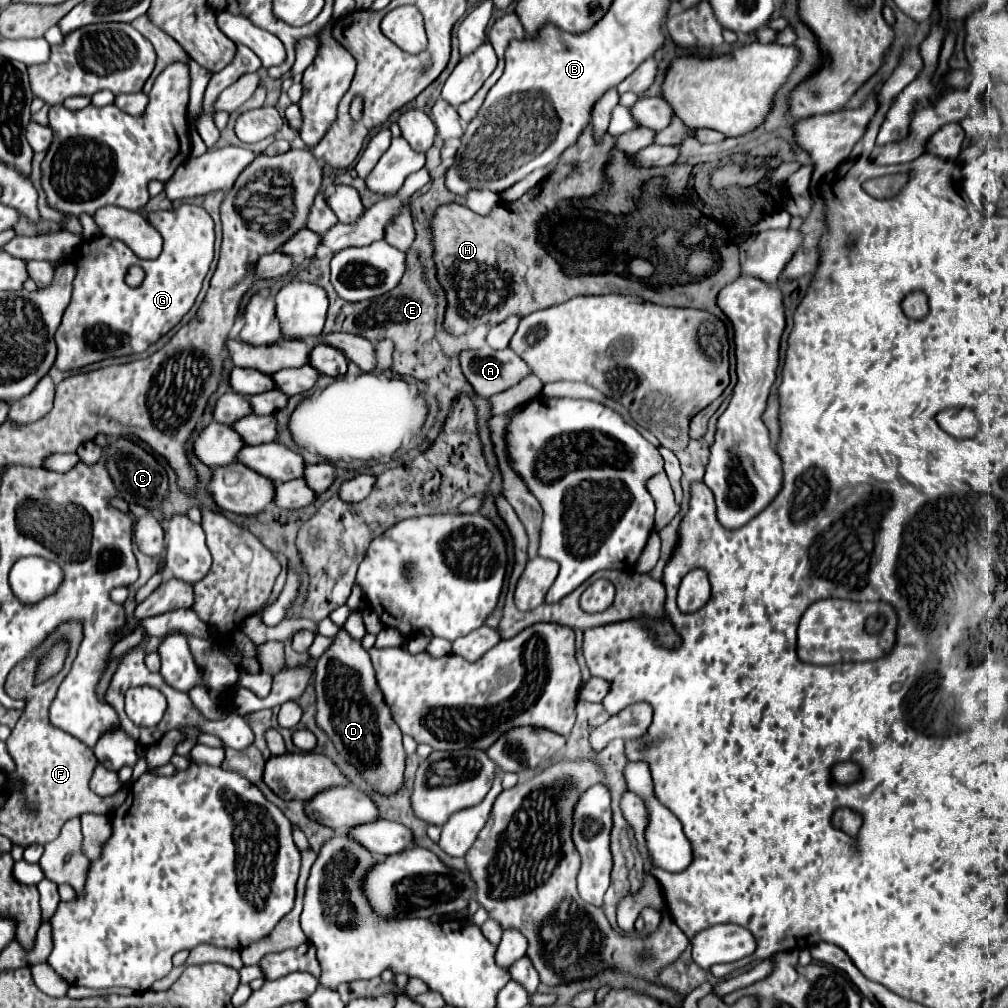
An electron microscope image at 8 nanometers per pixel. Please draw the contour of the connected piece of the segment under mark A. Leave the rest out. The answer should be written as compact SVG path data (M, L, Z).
M482 347L476 351L462 351L460 365L474 391L482 397L498 395L532 375L532 369L528 369L524 359L516 357L512 349L496 351Z

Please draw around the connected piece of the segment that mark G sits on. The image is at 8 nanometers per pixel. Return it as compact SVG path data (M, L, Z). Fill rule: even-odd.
M182 205L174 211L158 211L158 213L148 213L146 215L150 223L160 231L164 239L164 249L158 259L144 261L136 259L136 255L120 241L110 241L108 237L92 237L84 239L76 253L72 253L72 261L78 267L76 279L74 279L74 291L72 291L72 301L64 311L62 325L56 331L56 345L58 345L58 357L54 367L60 371L70 371L70 369L80 369L84 365L98 363L108 357L122 357L130 353L142 353L146 351L152 343L156 343L162 335L166 335L180 319L190 311L194 305L202 281L210 269L210 263L214 259L214 223L212 217L198 205ZM132 265L140 265L146 271L146 277L138 289L130 289L124 283L126 269Z

